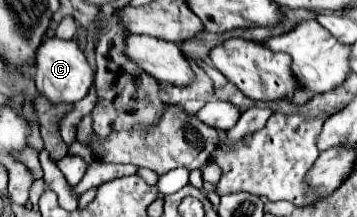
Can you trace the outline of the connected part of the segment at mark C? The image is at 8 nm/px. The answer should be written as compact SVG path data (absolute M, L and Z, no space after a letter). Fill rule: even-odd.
M50 37L44 39L42 45L36 51L36 63L34 63L34 81L36 81L36 89L52 103L76 103L80 101L92 81L94 81L94 71L88 65L84 53L78 49L76 41L64 41L58 37Z

